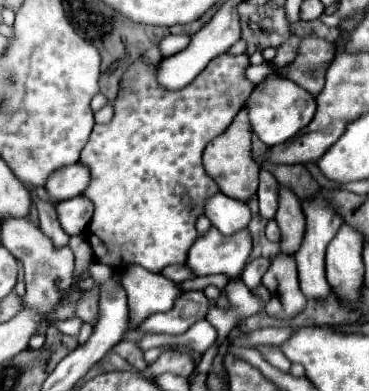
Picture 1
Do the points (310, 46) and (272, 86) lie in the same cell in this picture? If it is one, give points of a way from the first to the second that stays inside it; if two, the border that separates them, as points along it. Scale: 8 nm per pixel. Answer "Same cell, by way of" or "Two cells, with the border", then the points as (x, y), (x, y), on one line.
Two cells, with the border (276, 74), (282, 78), (291, 79), (291, 81), (309, 91), (316, 98)

